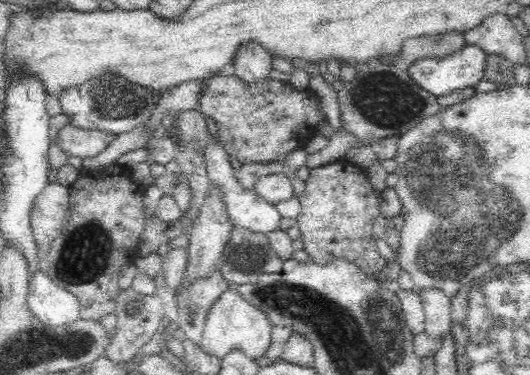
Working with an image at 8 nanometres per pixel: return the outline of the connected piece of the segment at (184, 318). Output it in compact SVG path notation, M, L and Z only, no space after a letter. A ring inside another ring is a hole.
M214 271L206 280L197 280L192 286L176 296L177 318L181 331L187 339L202 350L202 333L205 328L205 317L213 304L230 285L222 278L219 271Z

